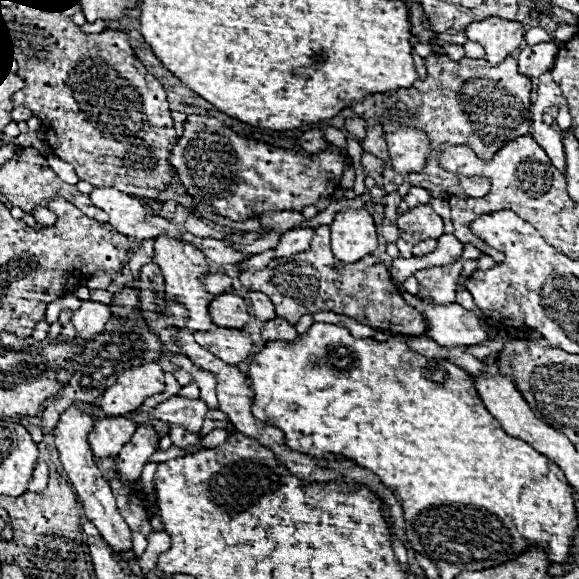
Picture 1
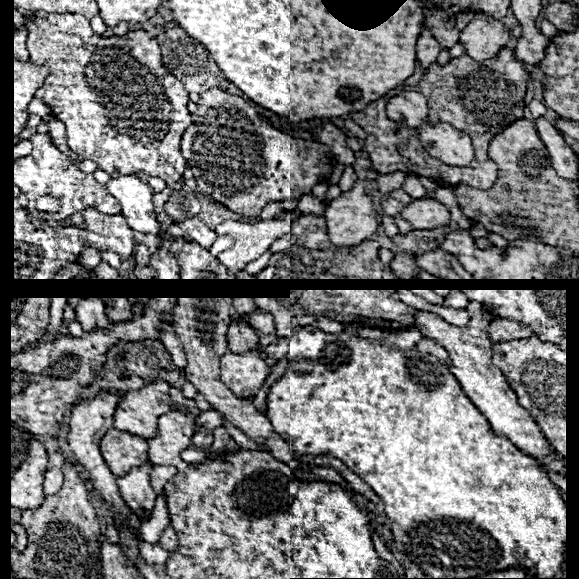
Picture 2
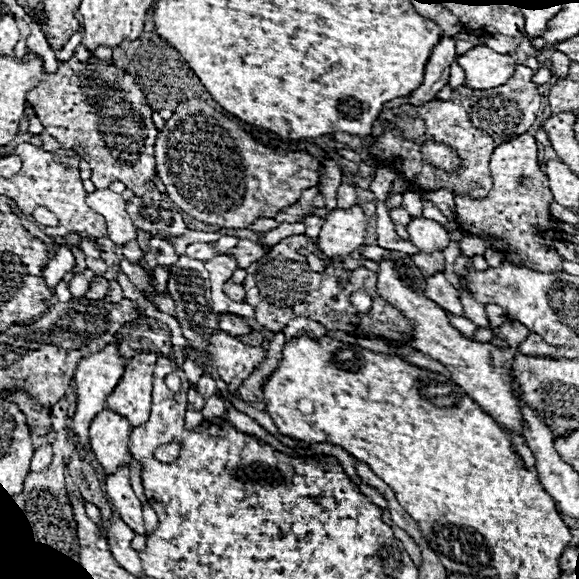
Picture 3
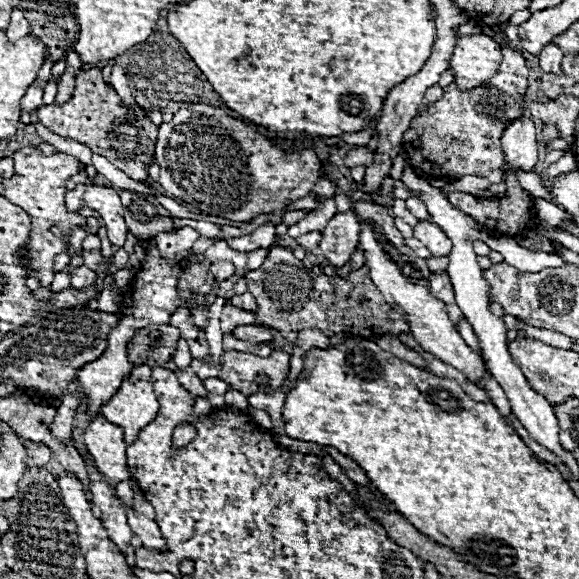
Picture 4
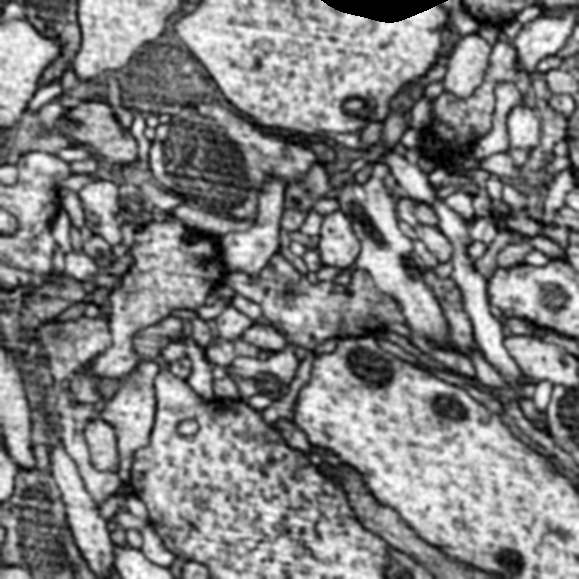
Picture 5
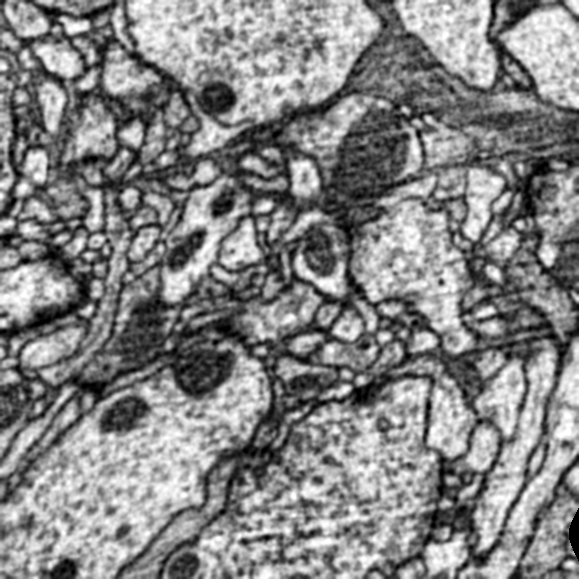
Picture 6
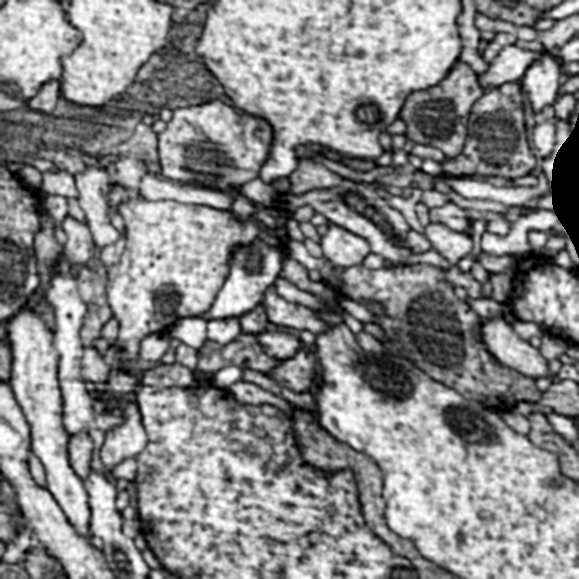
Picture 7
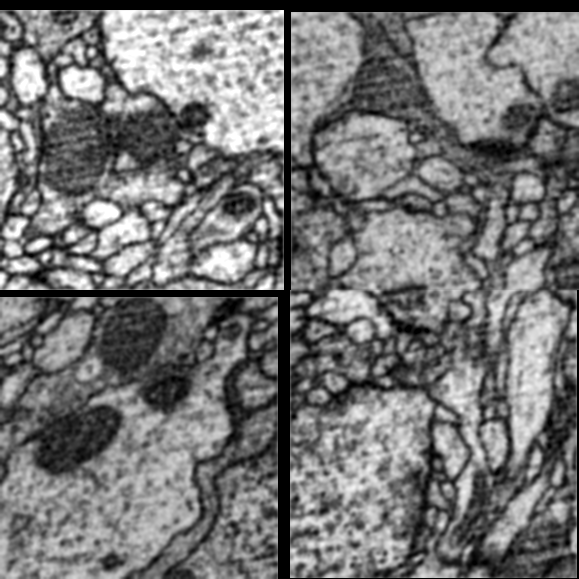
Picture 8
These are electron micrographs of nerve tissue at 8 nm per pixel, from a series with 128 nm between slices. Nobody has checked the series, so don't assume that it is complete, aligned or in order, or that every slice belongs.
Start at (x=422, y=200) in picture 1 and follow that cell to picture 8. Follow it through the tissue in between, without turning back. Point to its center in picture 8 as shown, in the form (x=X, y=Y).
(x=133, y=229)

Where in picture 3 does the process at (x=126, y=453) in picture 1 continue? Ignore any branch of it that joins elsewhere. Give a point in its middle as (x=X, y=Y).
(x=129, y=508)

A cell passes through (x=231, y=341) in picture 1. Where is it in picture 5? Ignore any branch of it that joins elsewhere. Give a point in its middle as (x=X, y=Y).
(x=272, y=378)

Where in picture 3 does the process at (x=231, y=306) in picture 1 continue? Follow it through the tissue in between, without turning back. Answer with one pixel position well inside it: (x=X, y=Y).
(x=237, y=326)

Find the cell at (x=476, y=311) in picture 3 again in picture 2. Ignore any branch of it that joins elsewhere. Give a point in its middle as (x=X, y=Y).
(x=459, y=301)

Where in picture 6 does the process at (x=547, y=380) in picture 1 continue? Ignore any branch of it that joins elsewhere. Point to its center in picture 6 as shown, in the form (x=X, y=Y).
(x=45, y=350)

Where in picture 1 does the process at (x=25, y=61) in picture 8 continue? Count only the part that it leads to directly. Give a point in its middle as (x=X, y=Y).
(x=524, y=180)

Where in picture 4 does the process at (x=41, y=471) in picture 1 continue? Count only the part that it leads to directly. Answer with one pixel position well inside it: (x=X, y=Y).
(x=42, y=456)

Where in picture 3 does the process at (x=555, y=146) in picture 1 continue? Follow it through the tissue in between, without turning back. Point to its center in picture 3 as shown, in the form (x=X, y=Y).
(x=568, y=189)

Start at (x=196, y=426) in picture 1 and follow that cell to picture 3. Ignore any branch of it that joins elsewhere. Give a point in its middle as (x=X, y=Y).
(x=207, y=387)

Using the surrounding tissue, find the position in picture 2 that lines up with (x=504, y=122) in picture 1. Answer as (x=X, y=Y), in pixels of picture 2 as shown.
(x=500, y=110)

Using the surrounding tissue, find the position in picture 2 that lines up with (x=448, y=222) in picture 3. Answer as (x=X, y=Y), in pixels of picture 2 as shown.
(x=454, y=207)

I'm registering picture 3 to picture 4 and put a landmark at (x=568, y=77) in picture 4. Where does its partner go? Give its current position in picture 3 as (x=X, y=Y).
(x=572, y=89)

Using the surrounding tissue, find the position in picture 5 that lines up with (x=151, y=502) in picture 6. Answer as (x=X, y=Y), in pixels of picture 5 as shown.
(x=428, y=507)

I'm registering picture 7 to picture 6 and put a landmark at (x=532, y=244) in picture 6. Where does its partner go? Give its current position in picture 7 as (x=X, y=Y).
(x=50, y=256)

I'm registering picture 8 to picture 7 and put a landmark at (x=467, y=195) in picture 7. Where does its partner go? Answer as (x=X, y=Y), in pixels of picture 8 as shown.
(x=107, y=211)

